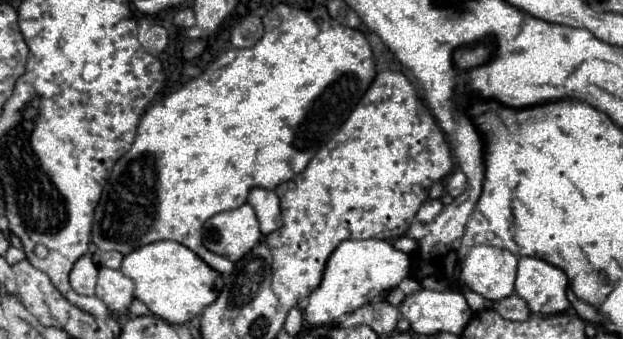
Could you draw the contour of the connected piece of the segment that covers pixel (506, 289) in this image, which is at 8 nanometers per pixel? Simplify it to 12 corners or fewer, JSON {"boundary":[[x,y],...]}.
{"boundary":[[473,246],[461,282],[487,300],[513,294],[517,258]]}

